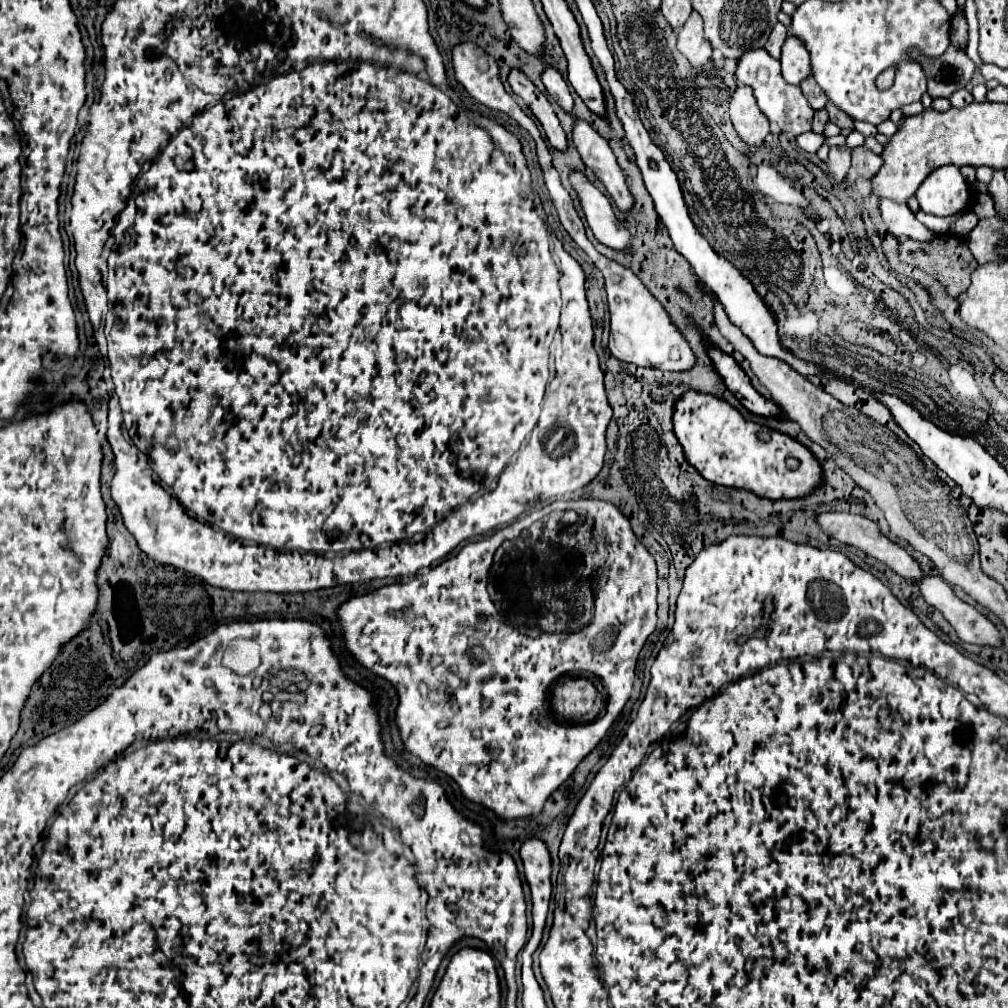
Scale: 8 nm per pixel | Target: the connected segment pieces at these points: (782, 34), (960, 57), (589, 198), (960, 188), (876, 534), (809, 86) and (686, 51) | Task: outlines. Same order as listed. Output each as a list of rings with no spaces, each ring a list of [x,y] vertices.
[[[777,24],[777,26],[773,28],[767,44],[765,44],[765,50],[767,50],[773,58],[779,58],[779,56],[781,56],[781,46],[783,46],[785,38],[787,38],[787,28],[785,28],[783,24]]]
[[[953,44],[945,54],[931,60],[927,58],[921,66],[925,68],[925,76],[929,76],[927,94],[931,98],[949,98],[959,86],[965,86],[971,80],[975,70],[971,58]]]
[[[573,172],[571,184],[581,198],[587,224],[591,226],[595,238],[607,248],[613,248],[617,252],[627,252],[631,248],[631,236],[627,228],[619,226],[611,200],[603,192],[599,192],[593,184],[589,184],[583,172]]]
[[[957,166],[937,168],[925,178],[915,196],[925,214],[941,218],[963,214],[975,202],[975,190],[965,182]]]
[[[829,512],[829,514],[825,514],[825,516],[817,516],[817,520],[819,520],[819,526],[821,526],[831,538],[835,538],[835,540],[839,540],[839,542],[843,542],[843,544],[861,548],[863,552],[871,554],[873,558],[877,558],[877,560],[881,560],[883,564],[887,564],[889,568],[893,568],[899,576],[903,576],[903,578],[907,578],[907,580],[913,580],[913,582],[917,582],[917,580],[921,580],[921,578],[925,576],[925,572],[923,572],[923,568],[919,566],[919,562],[917,562],[905,548],[901,548],[899,544],[895,544],[895,542],[891,542],[887,536],[883,536],[881,530],[879,530],[879,526],[877,526],[873,520],[869,520],[869,518],[865,518],[865,516],[859,516],[859,514],[847,514],[847,512]]]
[[[809,76],[809,78],[805,78],[805,80],[801,82],[801,90],[805,92],[805,98],[809,100],[811,108],[821,110],[821,108],[825,106],[827,96],[825,96],[825,92],[821,90],[821,86],[819,86],[819,84],[813,80],[813,76]]]
[[[691,12],[683,28],[679,30],[677,48],[695,68],[701,68],[711,60],[711,44],[703,36],[703,20],[699,12]]]

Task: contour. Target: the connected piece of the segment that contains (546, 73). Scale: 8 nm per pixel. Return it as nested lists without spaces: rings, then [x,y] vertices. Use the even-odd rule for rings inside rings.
[[[545,66],[541,80],[543,80],[549,96],[551,96],[567,114],[571,114],[571,112],[573,112],[573,98],[571,98],[571,94],[569,94],[569,86],[567,86],[567,82],[563,80],[563,76],[561,76],[555,68]]]

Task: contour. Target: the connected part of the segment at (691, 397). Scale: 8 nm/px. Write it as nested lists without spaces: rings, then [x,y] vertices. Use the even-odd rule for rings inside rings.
[[[697,390],[685,392],[675,402],[673,426],[687,462],[713,484],[749,490],[771,500],[801,498],[821,484],[821,466],[801,442],[745,420],[739,410],[723,398]],[[789,458],[797,462],[795,468],[787,466]]]

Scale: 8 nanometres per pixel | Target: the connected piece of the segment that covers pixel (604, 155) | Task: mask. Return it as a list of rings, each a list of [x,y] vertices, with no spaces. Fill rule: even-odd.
[[[575,120],[573,124],[573,144],[577,146],[587,168],[595,172],[595,176],[603,182],[607,192],[611,194],[615,206],[621,212],[631,212],[633,194],[625,184],[625,174],[619,168],[609,142],[599,136],[585,120]]]

